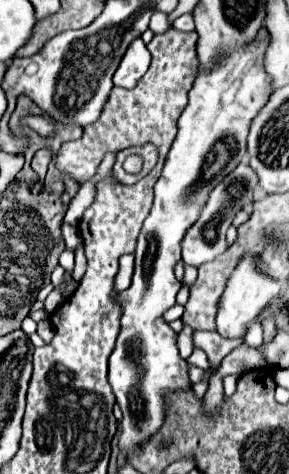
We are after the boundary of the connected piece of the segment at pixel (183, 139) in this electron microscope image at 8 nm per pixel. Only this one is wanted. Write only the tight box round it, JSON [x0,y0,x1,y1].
[109,34,269,454]

